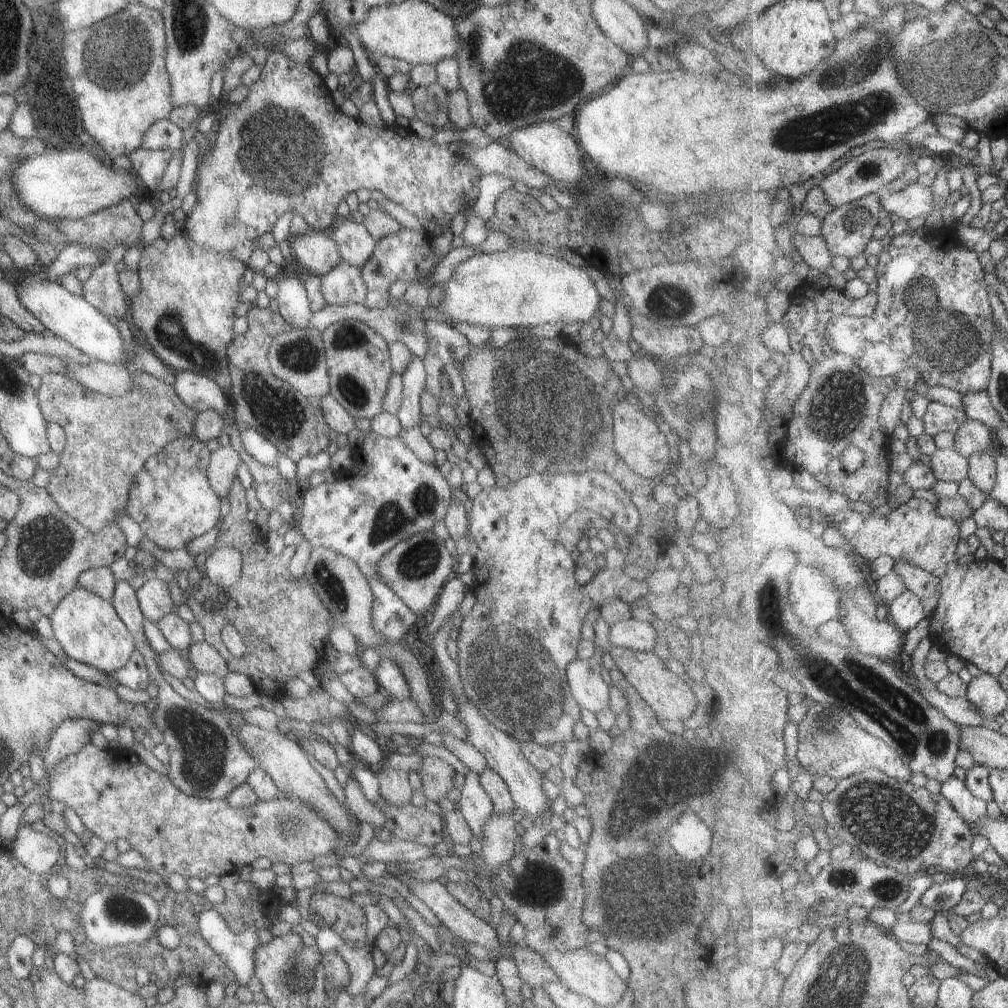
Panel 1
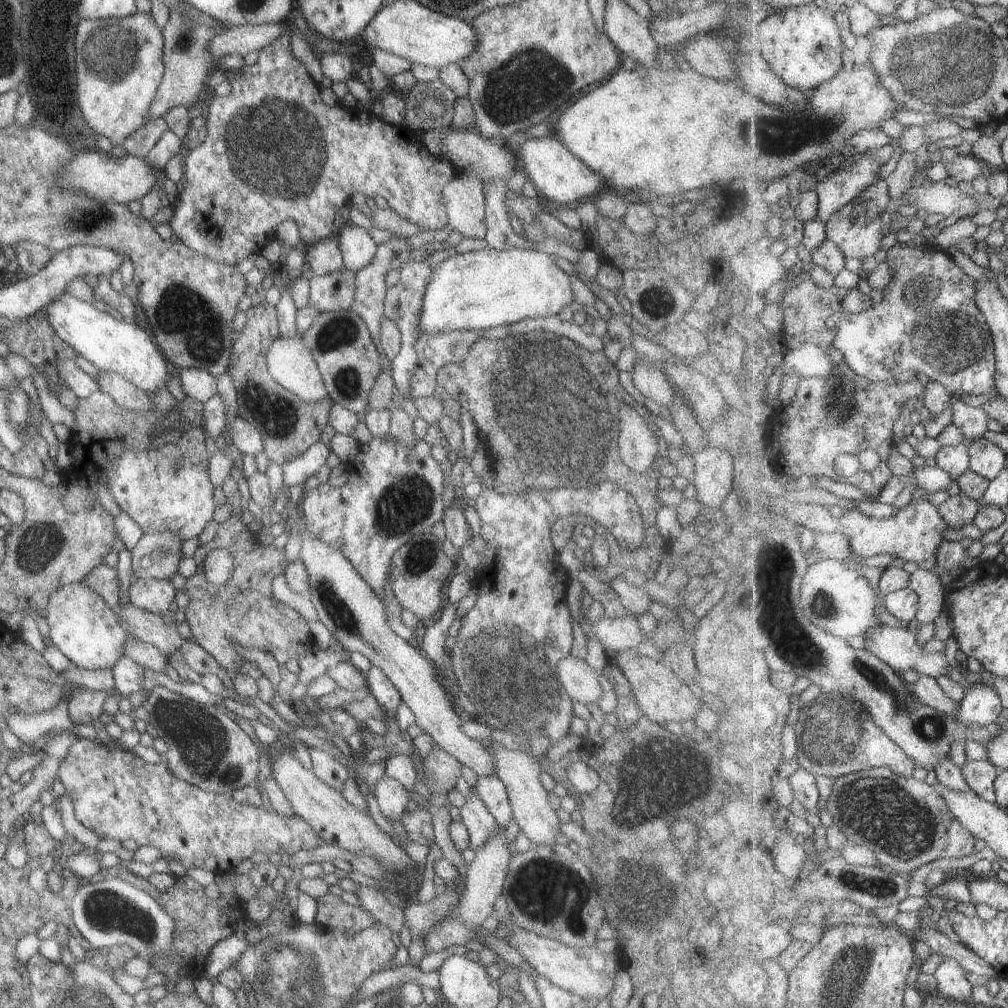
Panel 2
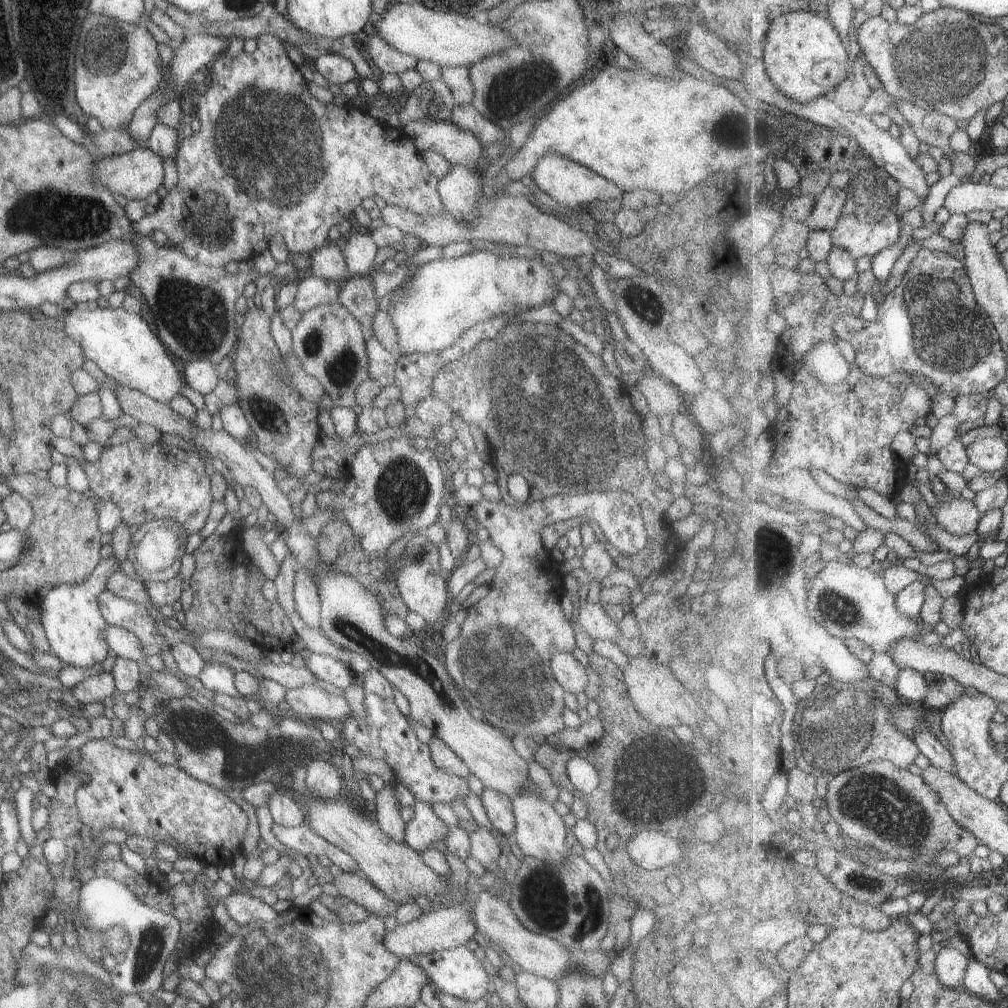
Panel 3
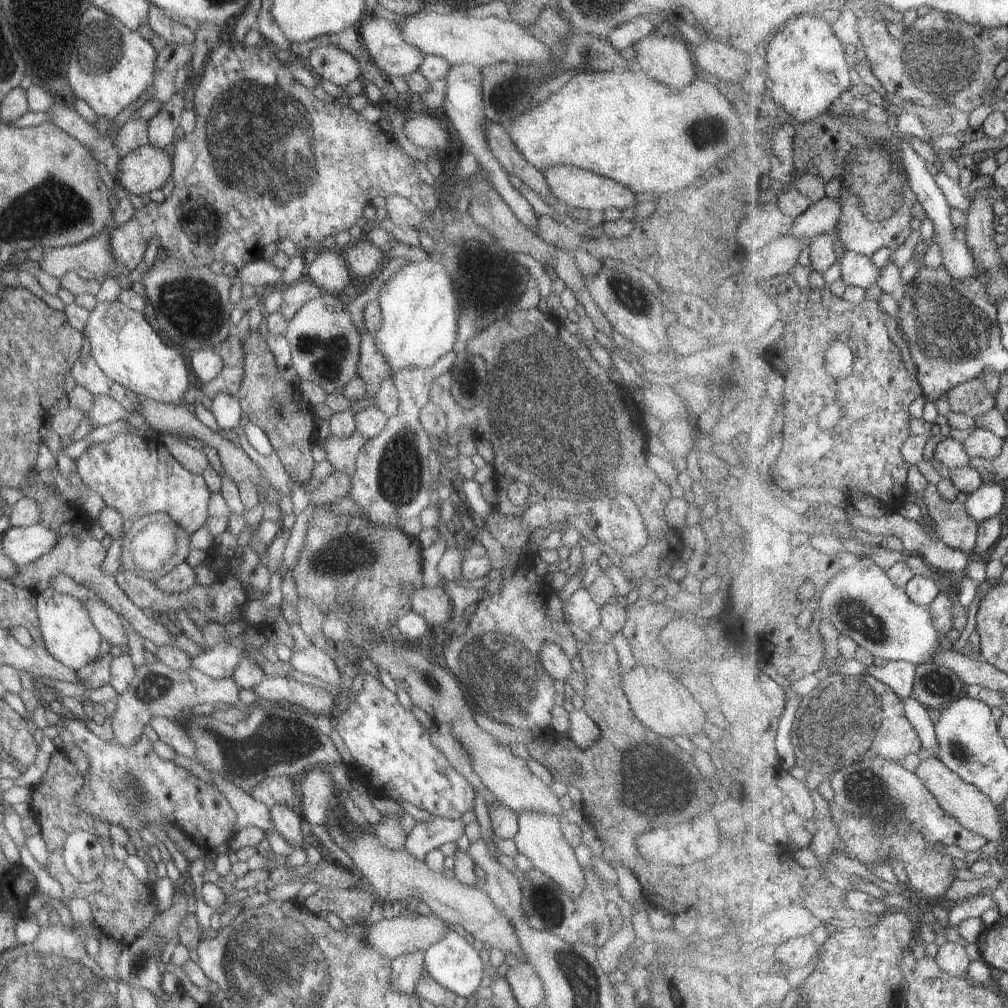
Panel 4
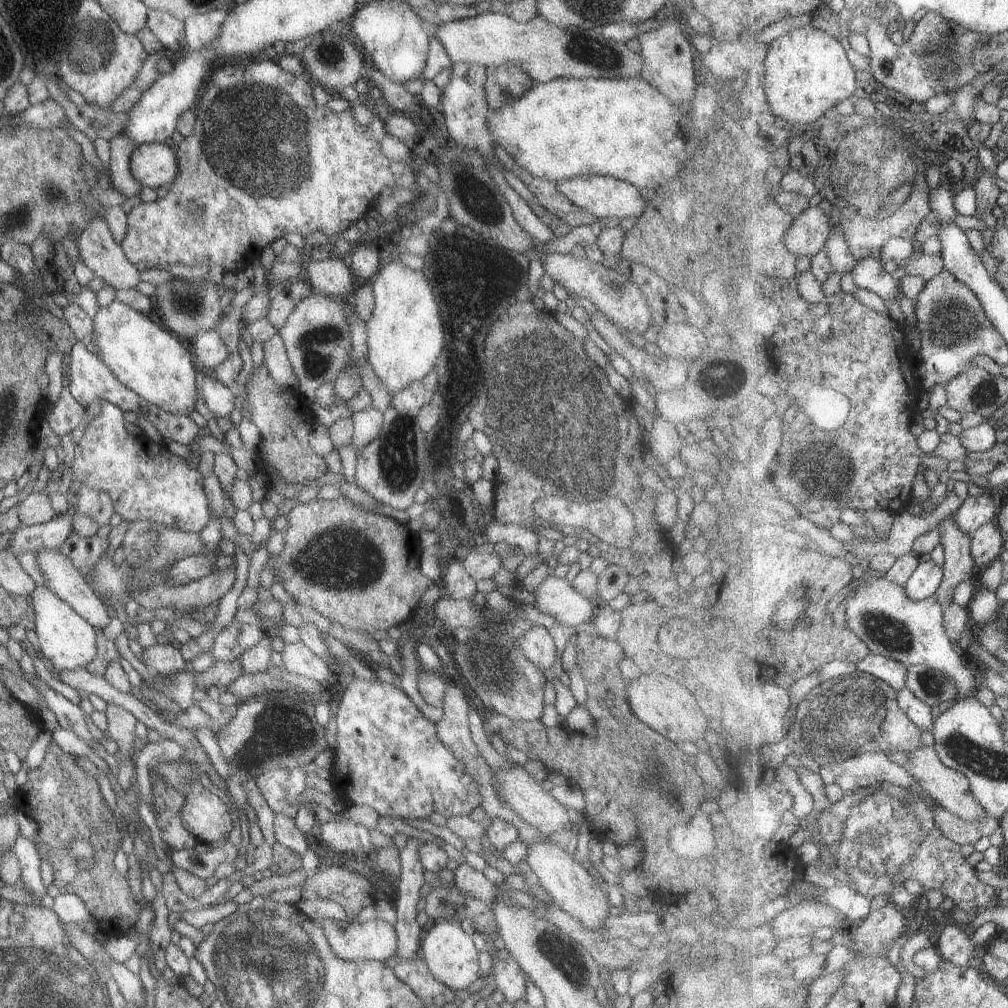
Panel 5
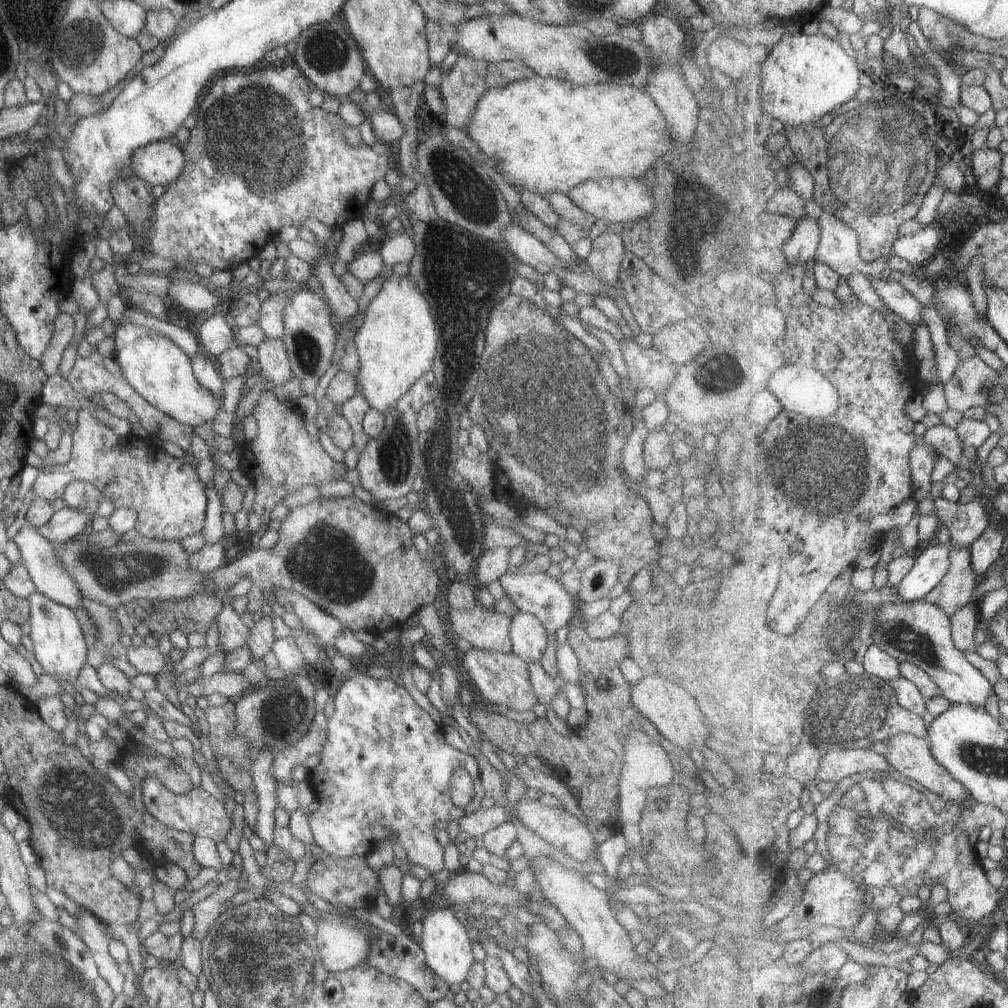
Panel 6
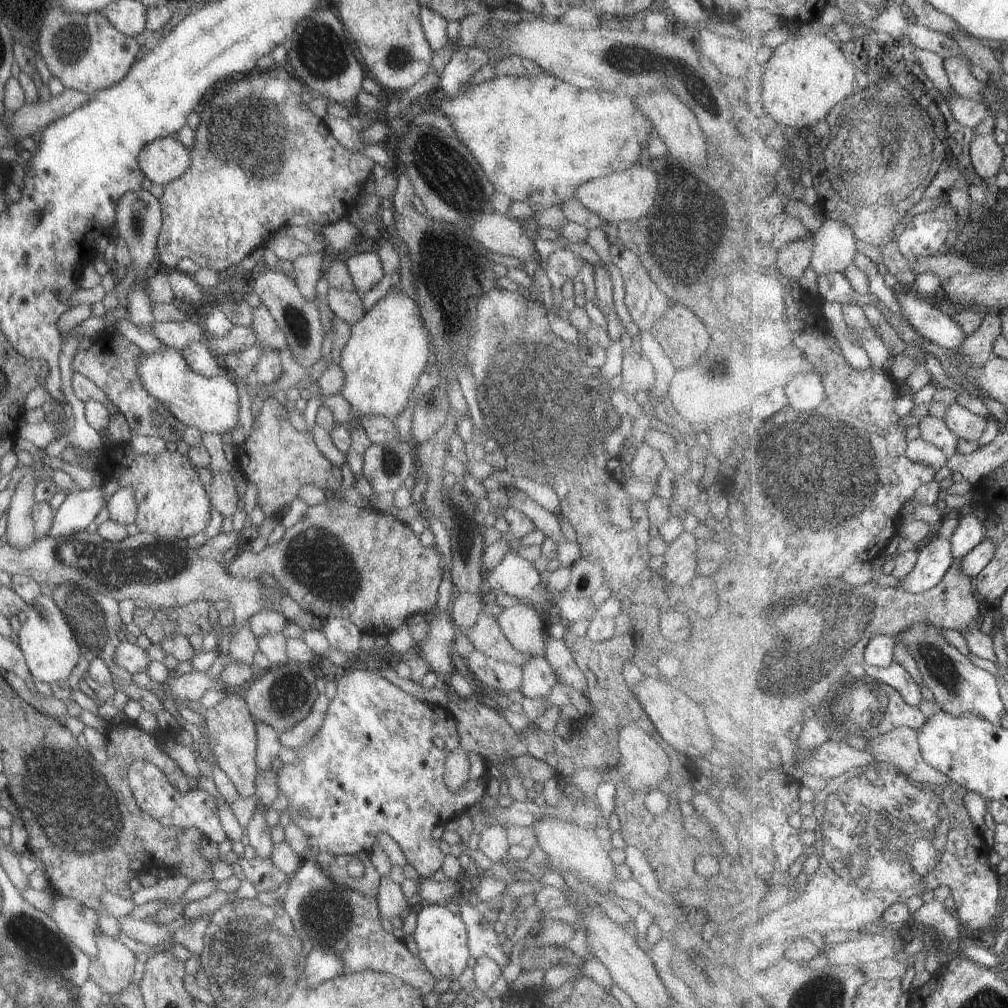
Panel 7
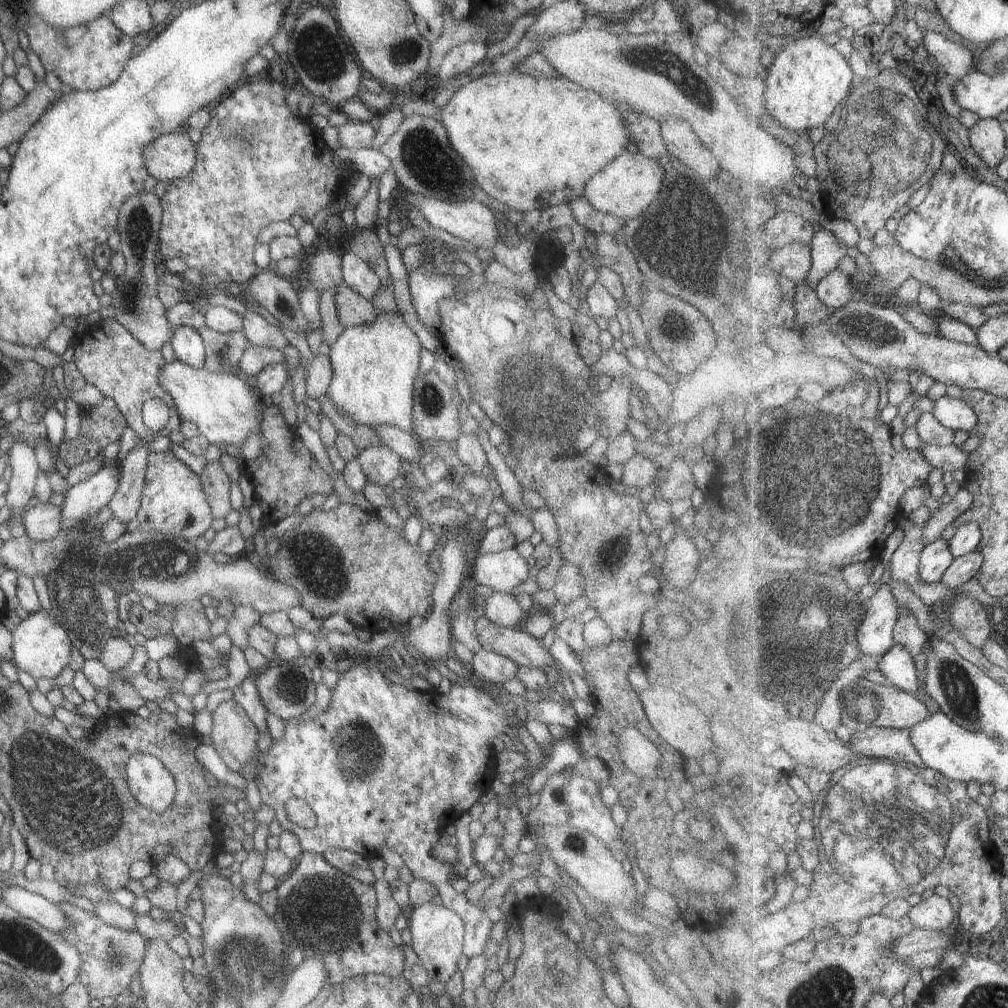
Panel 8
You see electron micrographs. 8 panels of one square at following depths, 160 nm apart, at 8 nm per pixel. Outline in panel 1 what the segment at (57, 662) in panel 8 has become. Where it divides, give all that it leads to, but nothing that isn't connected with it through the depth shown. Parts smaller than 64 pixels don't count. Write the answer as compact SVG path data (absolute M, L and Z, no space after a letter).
M73 587L49 614L53 638L66 657L109 675L123 666L134 651L134 642L110 600L102 599L81 587Z

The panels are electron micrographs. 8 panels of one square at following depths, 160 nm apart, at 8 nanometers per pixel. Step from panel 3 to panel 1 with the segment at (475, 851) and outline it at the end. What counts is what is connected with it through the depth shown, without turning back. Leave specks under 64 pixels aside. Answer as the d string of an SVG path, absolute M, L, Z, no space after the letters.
M467 770L463 775L459 801L455 808L459 809L473 836L480 838L485 819L492 813L493 805L478 781L478 774Z

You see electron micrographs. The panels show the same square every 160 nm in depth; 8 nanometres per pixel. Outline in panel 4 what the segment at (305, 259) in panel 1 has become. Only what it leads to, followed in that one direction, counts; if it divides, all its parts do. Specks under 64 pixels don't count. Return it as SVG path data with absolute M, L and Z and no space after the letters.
M323 246L319 254L306 263L306 277L313 281L325 294L343 295L350 287L352 276L346 262L336 249Z

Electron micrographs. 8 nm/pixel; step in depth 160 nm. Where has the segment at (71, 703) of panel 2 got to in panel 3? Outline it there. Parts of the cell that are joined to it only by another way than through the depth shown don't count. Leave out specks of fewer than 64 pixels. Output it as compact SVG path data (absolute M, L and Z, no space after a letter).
M101 670L98 674L87 676L75 684L69 694L83 707L86 704L100 702L104 698L111 697L113 692L114 683L110 672Z

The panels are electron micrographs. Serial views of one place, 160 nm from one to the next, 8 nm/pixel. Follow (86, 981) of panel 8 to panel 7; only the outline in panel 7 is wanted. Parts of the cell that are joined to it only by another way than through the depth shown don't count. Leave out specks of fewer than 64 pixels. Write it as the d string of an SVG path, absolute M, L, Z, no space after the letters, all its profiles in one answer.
M99 929L94 941L97 952L88 964L88 978L93 979L103 993L115 997L132 980L134 952L123 946L116 936L104 936Z

